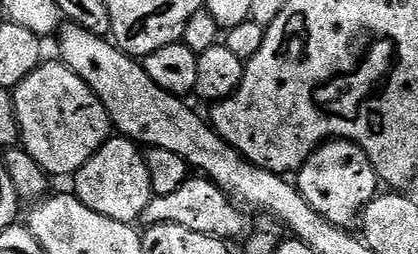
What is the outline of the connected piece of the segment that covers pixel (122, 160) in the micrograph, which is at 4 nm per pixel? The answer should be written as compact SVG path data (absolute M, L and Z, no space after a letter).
M124 137L106 139L103 146L77 171L73 182L73 193L89 209L103 213L103 217L111 217L111 221L123 221L130 225L140 220L143 209L147 209L154 197L145 151L132 139Z

